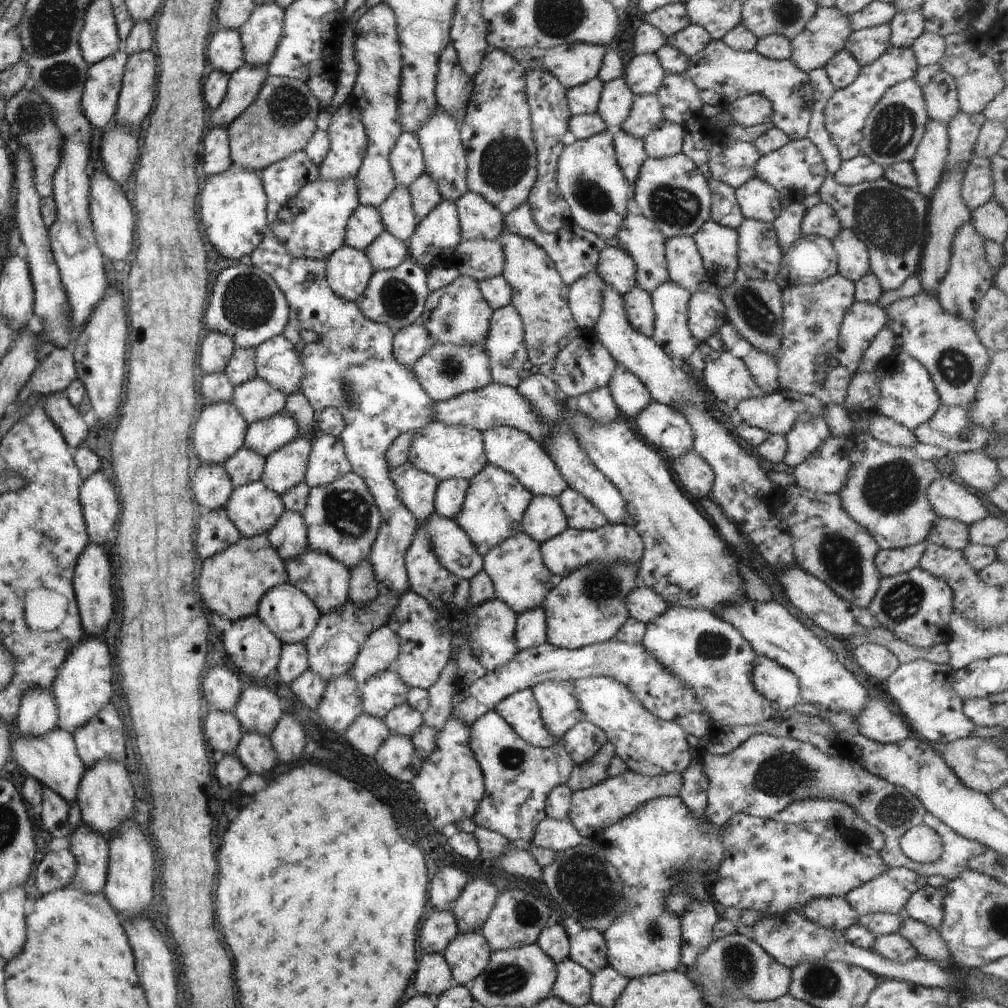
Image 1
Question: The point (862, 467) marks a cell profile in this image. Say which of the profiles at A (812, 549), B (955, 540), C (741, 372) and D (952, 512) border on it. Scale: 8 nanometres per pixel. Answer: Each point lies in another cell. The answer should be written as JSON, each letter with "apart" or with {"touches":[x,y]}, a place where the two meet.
{"A":{"touches":[856,522]},"B":{"touches":[929,529]},"C":"apart","D":{"touches":[926,497]}}

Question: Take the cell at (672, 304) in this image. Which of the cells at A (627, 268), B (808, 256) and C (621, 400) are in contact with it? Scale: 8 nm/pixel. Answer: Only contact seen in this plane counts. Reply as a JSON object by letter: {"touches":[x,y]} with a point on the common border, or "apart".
{"A":"apart","B":"apart","C":"apart"}

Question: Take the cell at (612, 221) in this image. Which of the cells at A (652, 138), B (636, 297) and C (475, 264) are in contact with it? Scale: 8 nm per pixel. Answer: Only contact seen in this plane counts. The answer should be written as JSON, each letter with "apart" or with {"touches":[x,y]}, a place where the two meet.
{"A":"apart","B":"apart","C":"apart"}

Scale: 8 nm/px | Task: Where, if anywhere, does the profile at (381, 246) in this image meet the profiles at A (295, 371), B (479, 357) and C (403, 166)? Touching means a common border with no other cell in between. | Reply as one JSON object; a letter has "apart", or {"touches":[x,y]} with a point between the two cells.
{"A":"apart","B":"apart","C":"apart"}

